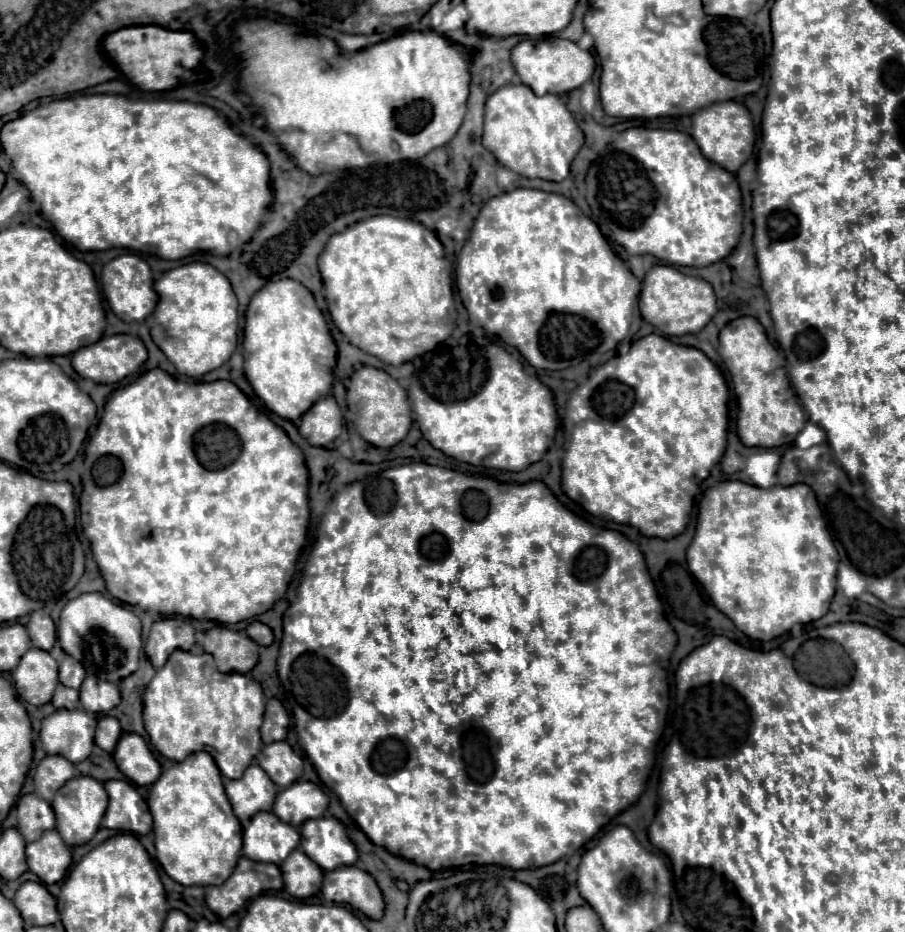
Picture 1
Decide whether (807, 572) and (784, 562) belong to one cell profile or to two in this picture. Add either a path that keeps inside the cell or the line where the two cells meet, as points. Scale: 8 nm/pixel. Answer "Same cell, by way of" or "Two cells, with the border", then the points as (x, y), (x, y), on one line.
Same cell, by way of (805, 574)

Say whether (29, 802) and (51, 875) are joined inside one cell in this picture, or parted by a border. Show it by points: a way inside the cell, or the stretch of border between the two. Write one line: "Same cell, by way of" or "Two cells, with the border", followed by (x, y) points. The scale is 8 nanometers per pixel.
Two cells, with the border (27, 844), (31, 842), (36, 842), (47, 830), (56, 829)

